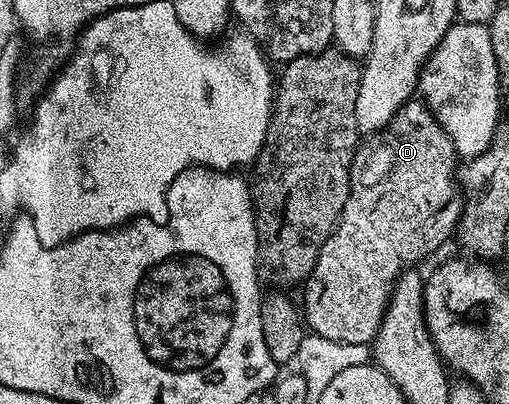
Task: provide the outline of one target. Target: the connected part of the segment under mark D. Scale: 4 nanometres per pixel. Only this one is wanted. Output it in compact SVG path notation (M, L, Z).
M411 99L405 101L405 103L400 107L400 111L396 113L390 122L384 126L383 129L378 130L376 133L371 133L369 136L365 138L359 144L358 148L354 150L354 158L352 159L352 167L350 168L350 194L348 195L348 203L344 203L344 211L340 215L340 219L338 220L338 225L332 231L332 235L323 243L320 247L320 255L316 259L316 267L312 267L312 271L310 272L310 276L306 278L304 282L304 290L306 289L306 294L303 295L301 304L304 306L304 321L305 324L308 326L309 332L316 336L323 336L324 339L330 340L338 340L340 343L346 344L364 344L369 346L371 342L373 342L374 336L378 333L378 328L380 327L380 323L384 319L384 315L386 314L386 305L390 302L390 292L394 290L394 282L398 280L399 277L402 276L404 270L407 267L413 266L410 265L413 263L417 257L422 257L425 255L426 252L434 253L437 251L438 248L441 247L442 244L445 243L449 237L453 238L455 236L457 227L458 227L458 220L462 217L462 202L464 200L464 194L460 188L460 182L456 176L458 170L460 168L460 158L458 152L454 150L454 144L452 143L452 139L446 132L444 131L444 127L440 127L440 123L436 119L436 115L432 115L432 111L426 106L426 102L421 99Z

